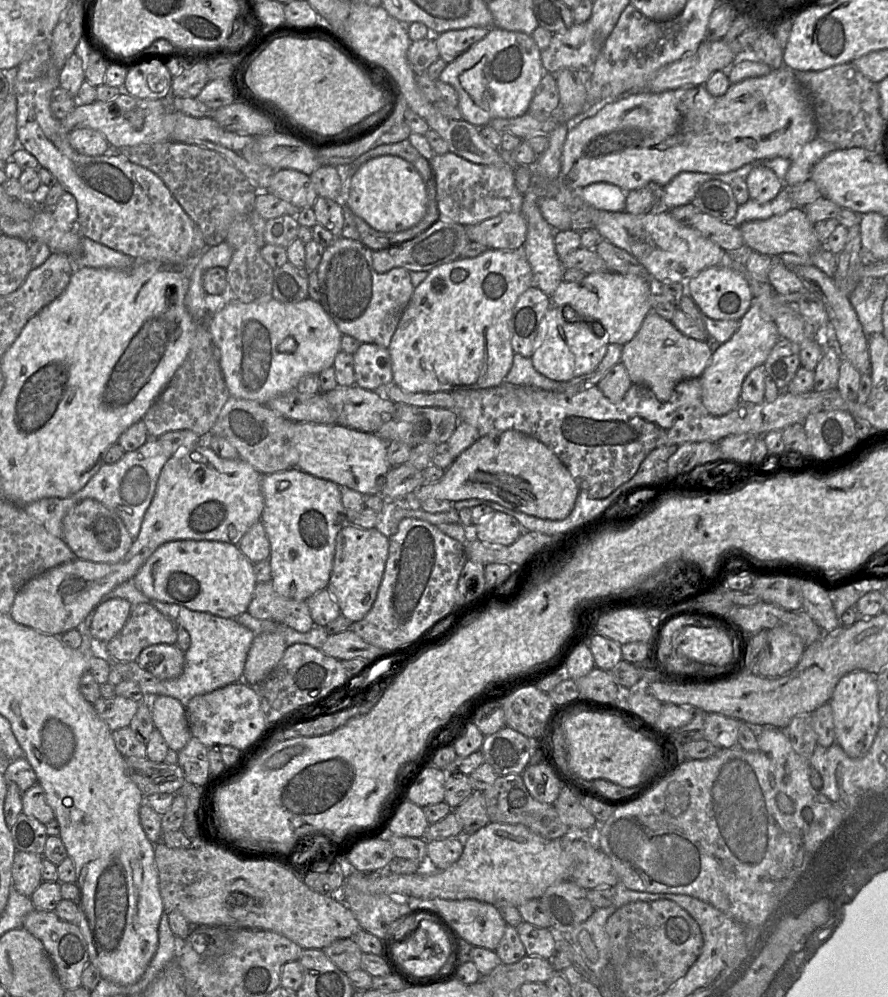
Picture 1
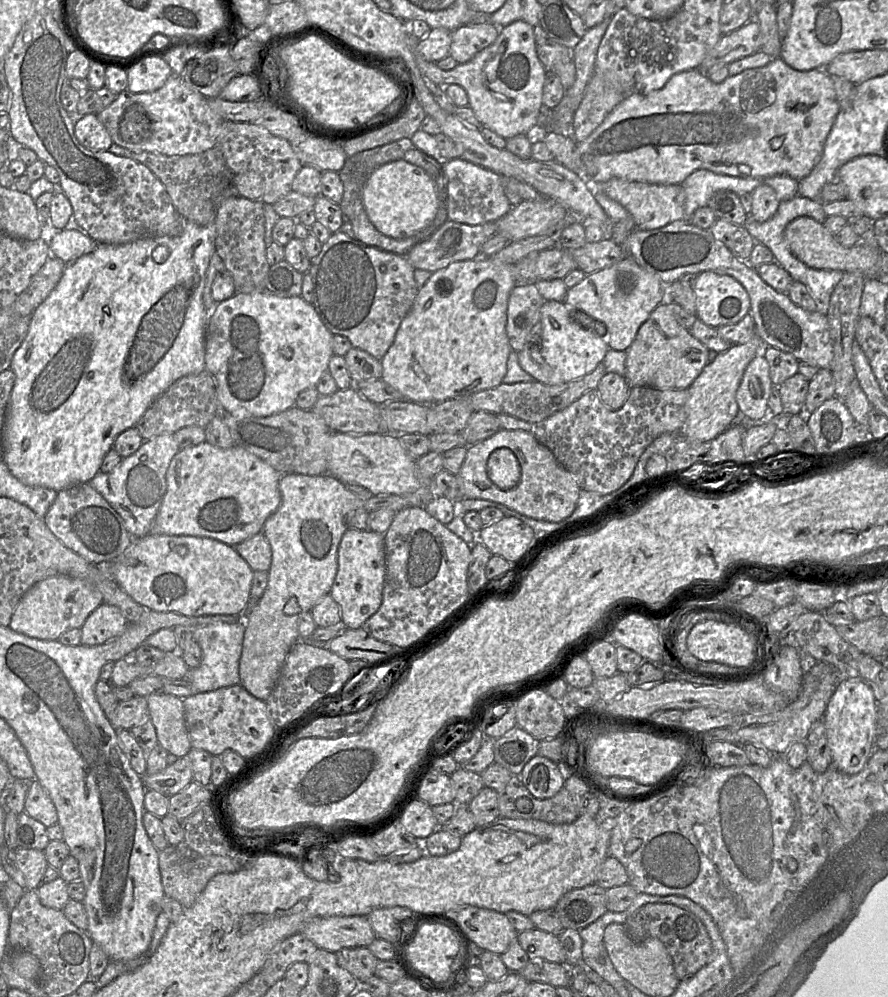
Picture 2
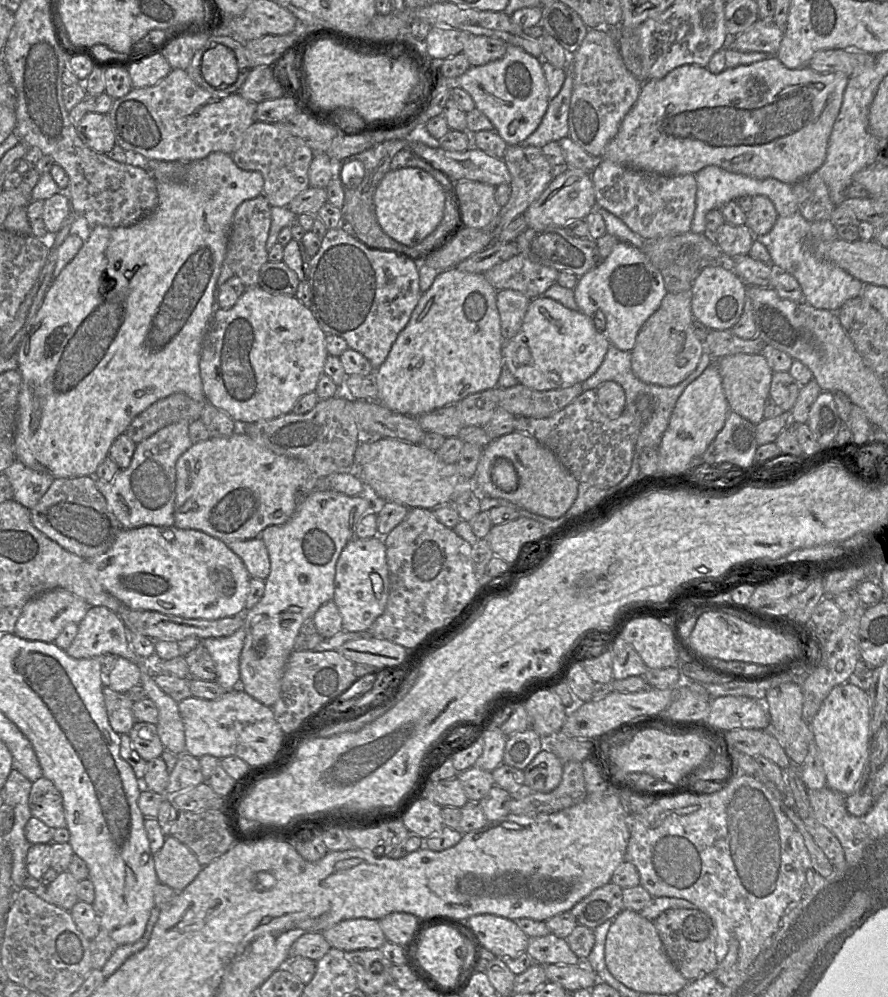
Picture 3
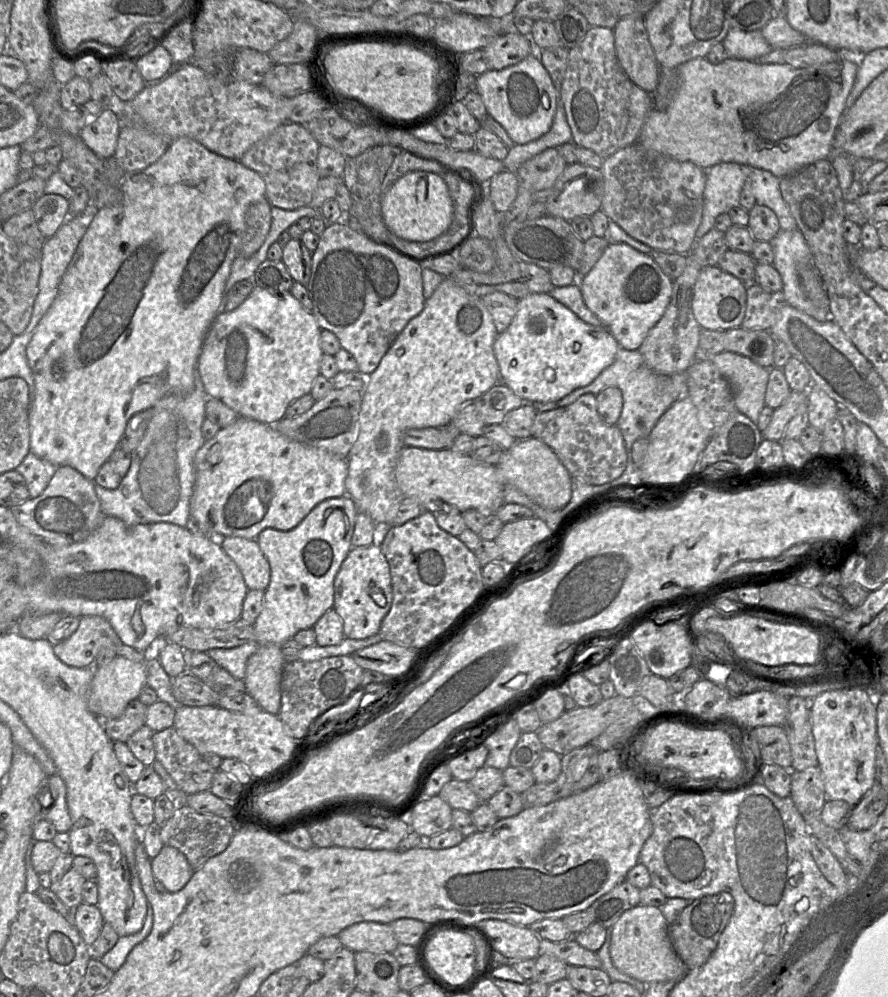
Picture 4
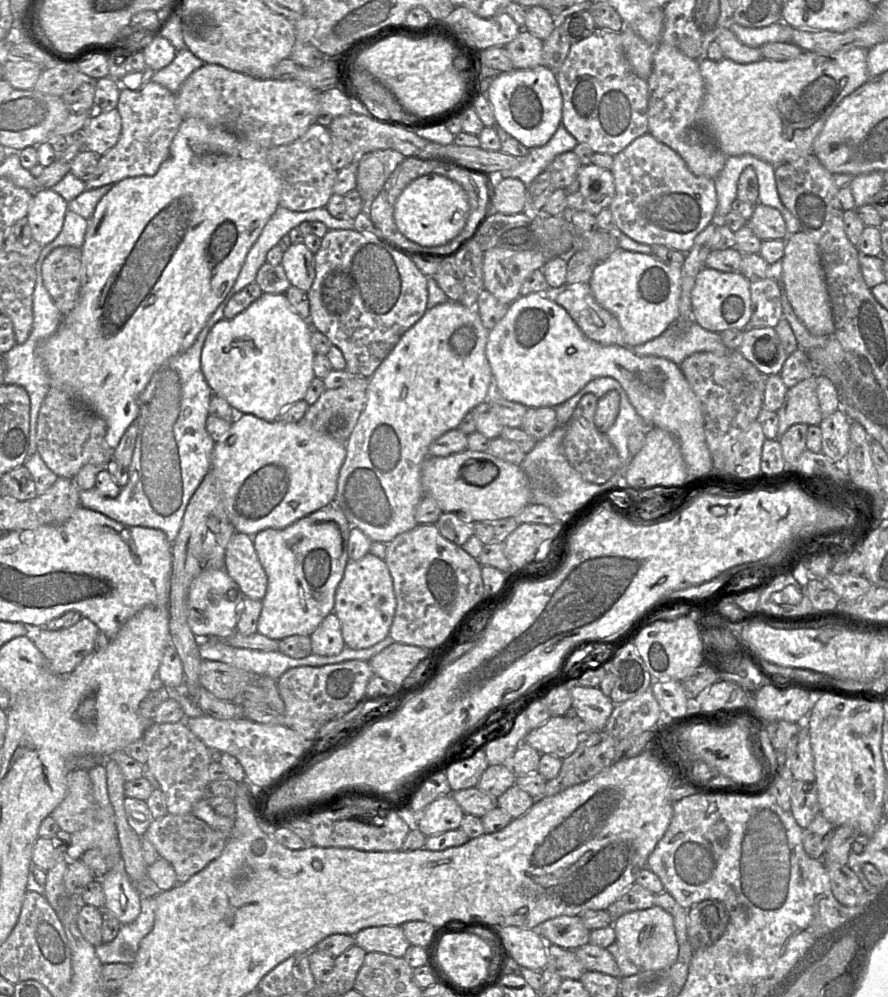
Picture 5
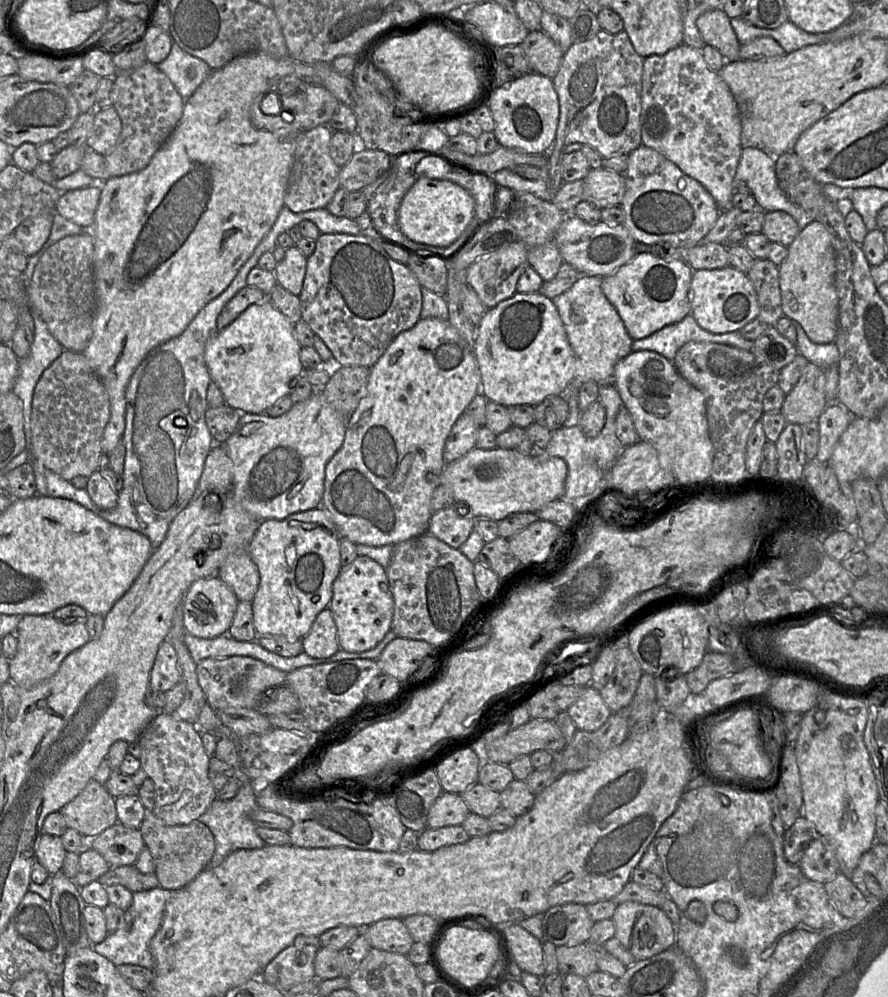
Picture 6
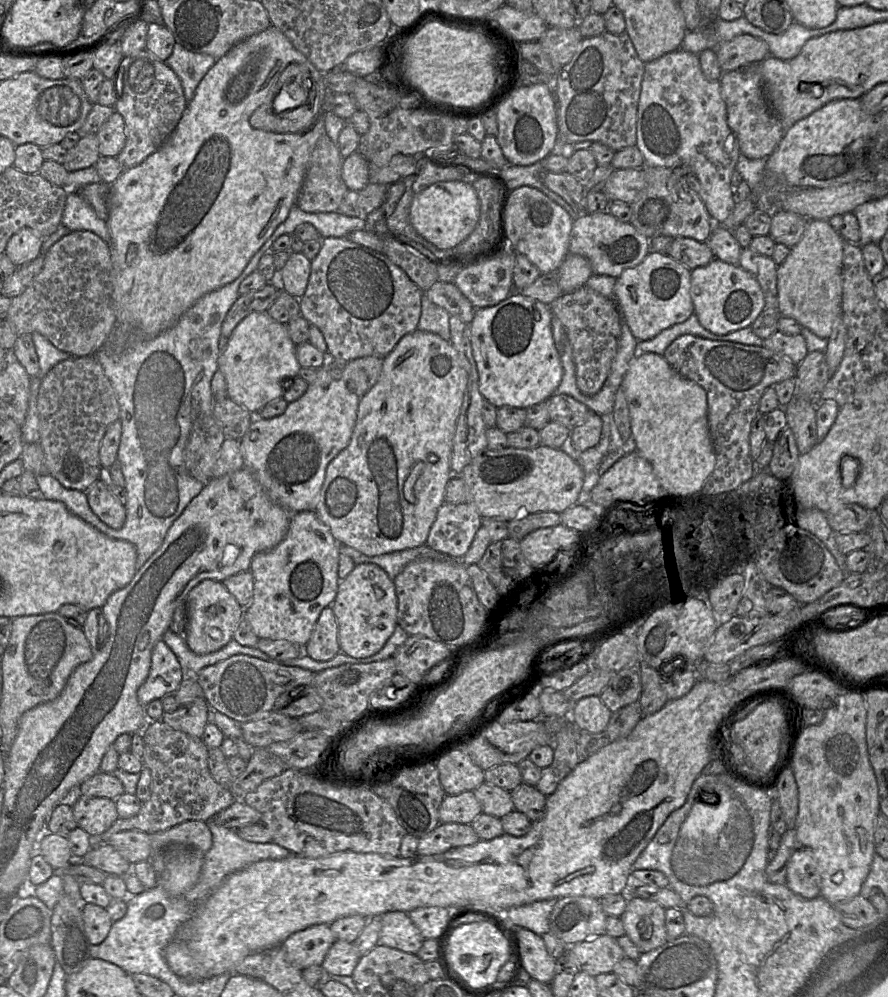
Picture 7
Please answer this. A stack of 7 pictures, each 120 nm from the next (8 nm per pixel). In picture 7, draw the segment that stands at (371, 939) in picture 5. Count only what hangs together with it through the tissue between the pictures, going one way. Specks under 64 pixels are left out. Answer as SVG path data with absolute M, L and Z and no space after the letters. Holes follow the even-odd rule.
M402 911L386 912L381 916L381 923L379 945L412 954L419 951L424 937L411 921L408 913Z

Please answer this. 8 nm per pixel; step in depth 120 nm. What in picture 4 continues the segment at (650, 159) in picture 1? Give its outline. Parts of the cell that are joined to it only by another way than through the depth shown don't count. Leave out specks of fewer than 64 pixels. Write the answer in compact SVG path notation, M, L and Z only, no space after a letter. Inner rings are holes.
M844 55L844 57L837 60L836 62L831 62L831 63L823 64L820 66L810 66L807 68L795 68L789 64L760 64L757 61L741 60L741 59L736 59L736 58L732 58L729 56L719 64L711 64L706 58L691 59L691 60L679 65L676 68L677 76L678 76L678 88L677 88L669 106L663 111L655 109L655 108L653 108L653 99L652 99L652 109L649 112L648 116L645 120L645 123L641 129L637 143L639 143L641 146L643 146L648 151L658 153L660 155L672 158L672 159L677 160L677 161L692 162L704 170L710 169L712 166L714 166L718 163L735 162L735 163L739 163L739 164L750 165L752 167L760 168L763 170L767 170L767 171L771 172L772 174L774 174L775 176L777 176L778 178L782 178L784 176L790 175L790 174L792 174L792 173L794 173L794 172L804 168L805 166L812 164L818 160L828 159L831 157L833 150L834 150L834 137L836 134L836 129L838 128L840 119L845 111L846 100L847 100L847 98L848 98L848 96L853 88L854 82L856 79L856 74L858 71L858 58L860 56L861 55Z

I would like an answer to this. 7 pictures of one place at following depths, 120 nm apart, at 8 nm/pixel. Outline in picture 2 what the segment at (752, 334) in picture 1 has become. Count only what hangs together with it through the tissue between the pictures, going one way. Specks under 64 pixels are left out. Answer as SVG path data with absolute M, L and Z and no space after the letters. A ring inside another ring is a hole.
M755 333L745 344L732 345L706 364L688 388L689 397L685 404L686 420L680 437L690 443L707 442L715 439L739 420L736 392L747 365L760 353L762 345L762 340Z

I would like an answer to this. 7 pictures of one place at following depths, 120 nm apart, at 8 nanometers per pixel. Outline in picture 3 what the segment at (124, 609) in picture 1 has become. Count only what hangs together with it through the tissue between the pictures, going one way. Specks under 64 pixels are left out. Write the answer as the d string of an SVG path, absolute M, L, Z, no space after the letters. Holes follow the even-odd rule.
M91 606L65 651L76 659L112 654L139 664L139 658L127 640L126 630L127 627L115 612L105 606Z

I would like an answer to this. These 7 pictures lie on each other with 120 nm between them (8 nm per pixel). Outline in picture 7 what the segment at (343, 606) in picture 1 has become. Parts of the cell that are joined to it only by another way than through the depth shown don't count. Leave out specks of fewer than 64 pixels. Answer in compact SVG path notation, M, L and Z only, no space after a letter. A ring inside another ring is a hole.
M373 563L356 564L354 569L339 581L336 597L330 606L337 622L340 651L354 658L366 658L380 651L397 626L397 596L395 585L388 574Z

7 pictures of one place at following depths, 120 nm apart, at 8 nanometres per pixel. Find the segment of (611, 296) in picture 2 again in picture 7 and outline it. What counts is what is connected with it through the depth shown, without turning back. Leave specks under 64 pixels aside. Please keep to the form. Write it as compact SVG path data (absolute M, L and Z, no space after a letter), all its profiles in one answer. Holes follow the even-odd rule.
M650 251L639 265L624 270L616 278L614 302L622 309L633 336L646 341L694 314L690 287L690 269L667 254Z

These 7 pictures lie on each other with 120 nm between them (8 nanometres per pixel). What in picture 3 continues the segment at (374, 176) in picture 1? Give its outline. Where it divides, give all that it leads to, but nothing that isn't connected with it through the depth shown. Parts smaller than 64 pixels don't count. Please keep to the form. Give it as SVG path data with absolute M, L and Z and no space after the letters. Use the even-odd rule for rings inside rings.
M420 168L389 170L374 193L377 221L392 239L406 246L414 246L429 236L443 218L445 192L437 180Z

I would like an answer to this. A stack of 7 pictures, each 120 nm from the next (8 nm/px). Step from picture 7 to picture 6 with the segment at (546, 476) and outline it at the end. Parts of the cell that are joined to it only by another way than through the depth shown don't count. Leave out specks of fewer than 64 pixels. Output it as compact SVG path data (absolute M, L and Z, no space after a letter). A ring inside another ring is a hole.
M474 447L461 458L447 463L440 484L448 486L457 506L467 506L476 519L499 521L517 512L536 512L564 497L568 467L559 457L523 455L515 450Z

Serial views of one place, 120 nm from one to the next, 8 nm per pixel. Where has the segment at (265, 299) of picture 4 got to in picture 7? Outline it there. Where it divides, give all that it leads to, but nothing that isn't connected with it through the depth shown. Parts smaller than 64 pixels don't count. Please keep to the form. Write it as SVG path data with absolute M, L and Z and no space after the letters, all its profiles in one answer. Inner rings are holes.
M252 312L242 319L218 358L218 369L225 377L228 397L253 415L258 415L268 403L281 398L300 368L296 358L296 345L288 334L287 326L271 318L267 312Z

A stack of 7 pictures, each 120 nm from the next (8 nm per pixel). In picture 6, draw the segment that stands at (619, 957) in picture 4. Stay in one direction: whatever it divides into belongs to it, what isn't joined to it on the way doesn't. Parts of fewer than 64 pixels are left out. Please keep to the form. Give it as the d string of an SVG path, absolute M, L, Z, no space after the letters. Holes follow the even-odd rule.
M624 902L617 906L612 920L615 925L614 937L634 956L636 961L651 958L675 946L675 926L660 907L639 902Z

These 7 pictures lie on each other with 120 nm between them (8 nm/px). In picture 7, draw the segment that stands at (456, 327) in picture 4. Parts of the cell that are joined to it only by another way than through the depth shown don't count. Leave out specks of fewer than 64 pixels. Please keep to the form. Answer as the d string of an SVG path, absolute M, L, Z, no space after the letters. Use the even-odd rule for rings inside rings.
M416 329L412 333L406 334L393 350L383 358L380 377L371 389L360 398L357 419L348 446L340 451L326 468L324 482L314 510L319 519L328 526L331 534L339 544L355 548L367 556L377 556L426 544L429 530L436 518L438 509L445 503L446 484L450 477L454 475L451 469L452 444L467 381L467 372L461 366L459 354L454 346L451 342L431 332Z

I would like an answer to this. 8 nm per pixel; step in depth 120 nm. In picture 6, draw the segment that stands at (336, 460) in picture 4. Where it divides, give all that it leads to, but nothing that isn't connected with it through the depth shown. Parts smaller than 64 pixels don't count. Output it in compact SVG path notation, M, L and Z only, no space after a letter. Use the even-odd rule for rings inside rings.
M321 390L314 391L308 399L302 402L294 403L292 408L287 413L279 417L270 417L267 414L241 413L241 418L236 431L228 438L225 443L223 443L223 445L225 446L227 454L233 463L232 489L238 496L238 500L240 501L243 508L257 520L263 521L267 519L284 519L290 514L314 509L321 506L324 493L325 467L328 461L342 446L348 422L349 417L343 416L325 401Z

